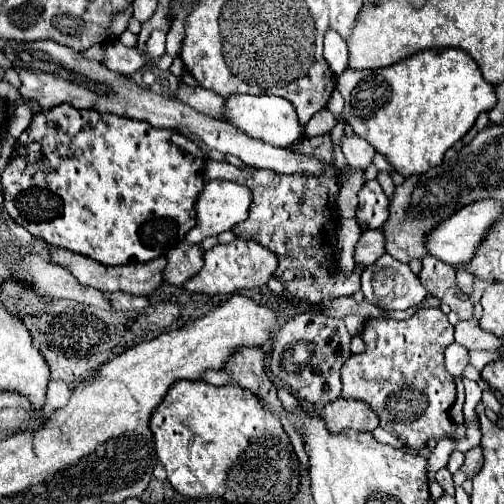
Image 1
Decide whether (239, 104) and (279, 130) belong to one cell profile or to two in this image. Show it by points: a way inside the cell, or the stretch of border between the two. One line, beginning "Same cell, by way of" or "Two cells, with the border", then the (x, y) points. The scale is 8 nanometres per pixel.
Same cell, by way of (261, 119)

